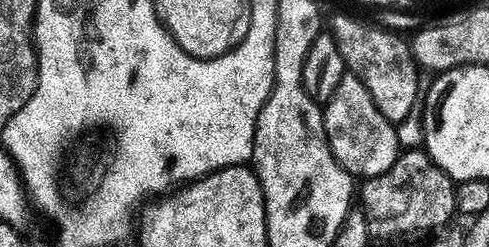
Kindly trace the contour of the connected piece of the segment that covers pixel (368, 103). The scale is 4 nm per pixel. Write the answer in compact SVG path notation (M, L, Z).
M347 74L340 88L325 104L323 113L327 141L337 162L348 174L364 181L377 178L388 172L399 161L401 147L396 125L391 124L374 104L370 90L358 76Z

